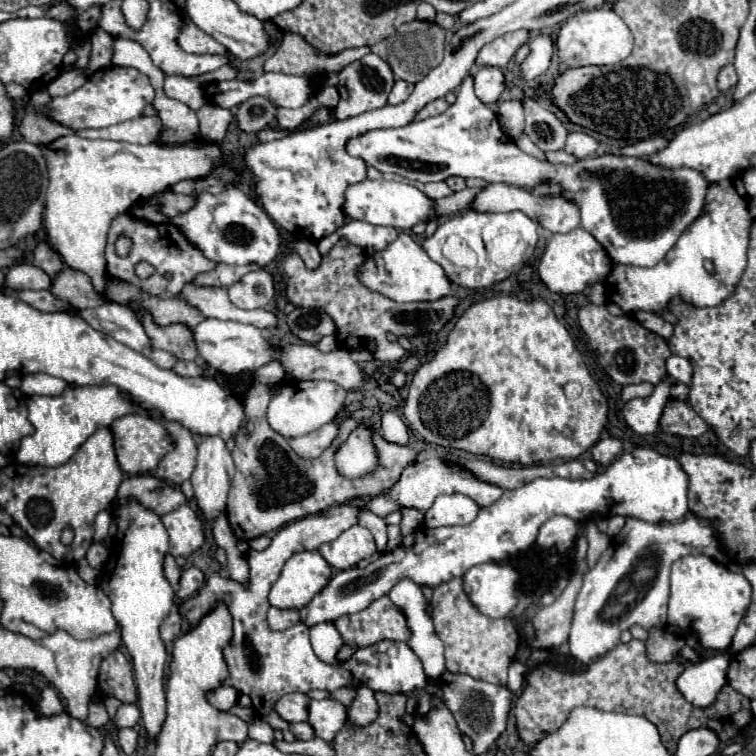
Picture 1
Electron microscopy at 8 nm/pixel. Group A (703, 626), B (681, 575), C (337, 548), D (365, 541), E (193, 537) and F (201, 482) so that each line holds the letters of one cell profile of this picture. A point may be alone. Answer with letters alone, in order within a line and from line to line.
A B
C D
E
F

